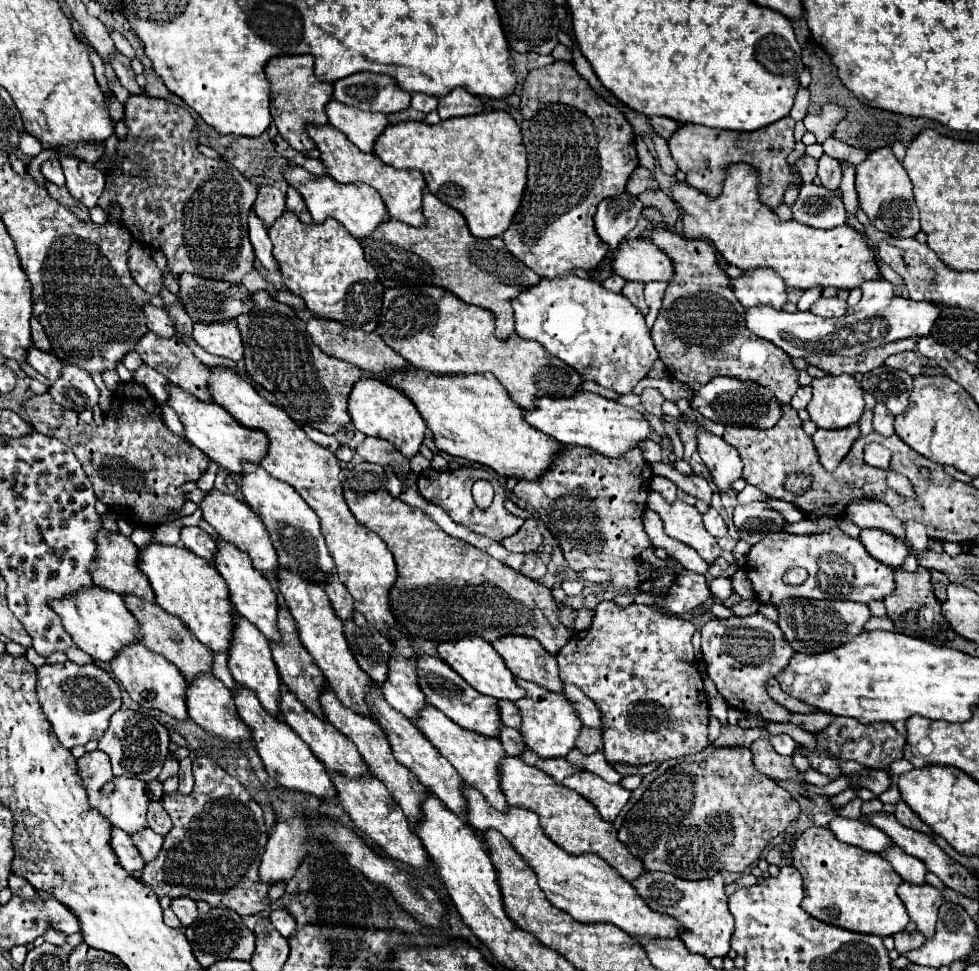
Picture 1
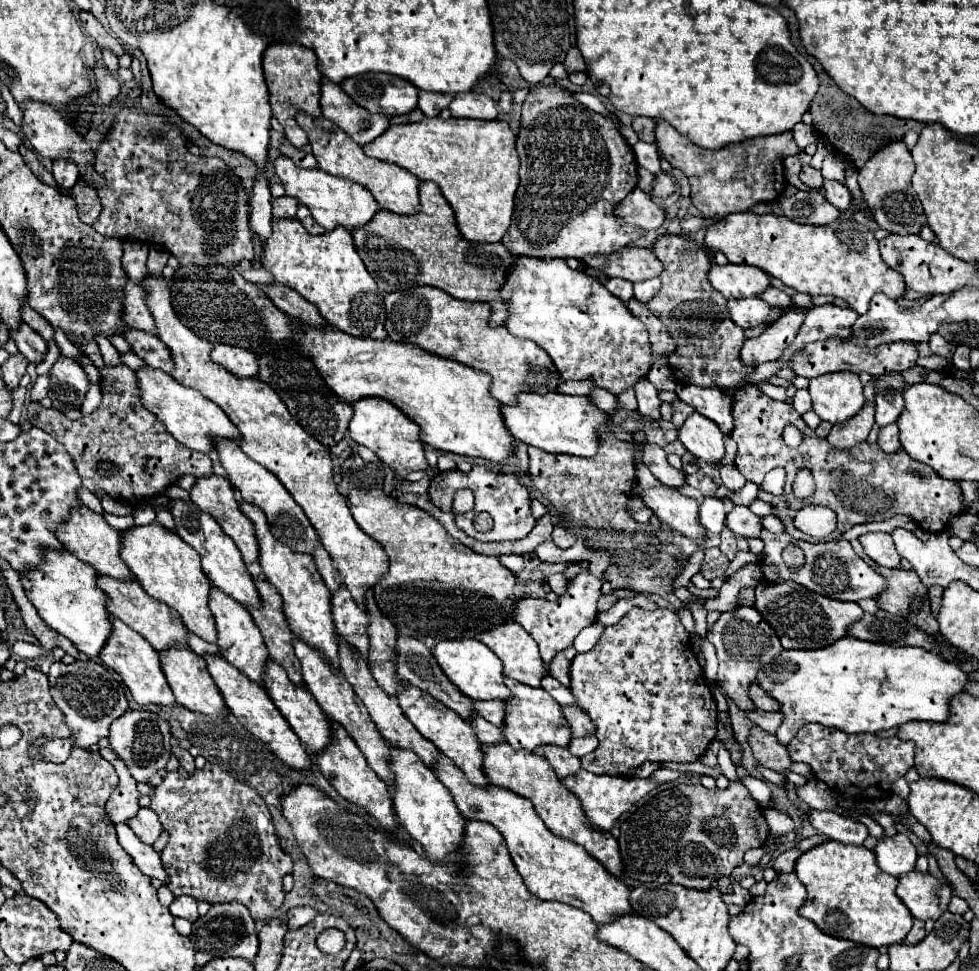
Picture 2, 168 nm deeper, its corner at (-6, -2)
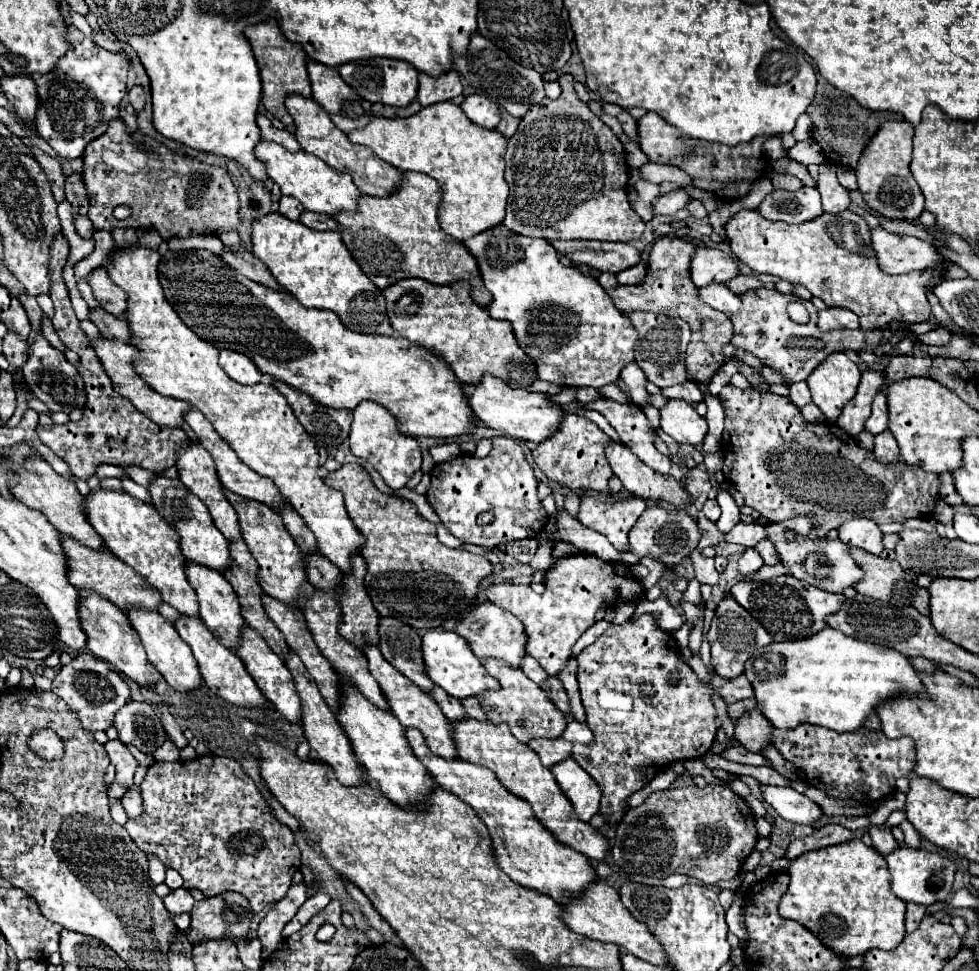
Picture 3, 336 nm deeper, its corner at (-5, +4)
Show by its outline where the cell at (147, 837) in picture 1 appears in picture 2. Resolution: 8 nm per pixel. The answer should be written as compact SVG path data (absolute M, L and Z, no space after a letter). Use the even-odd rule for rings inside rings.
M151 809L137 811L137 815L133 819L129 819L127 825L147 845L153 845L157 841L157 837L161 835L161 823L159 823L157 815Z

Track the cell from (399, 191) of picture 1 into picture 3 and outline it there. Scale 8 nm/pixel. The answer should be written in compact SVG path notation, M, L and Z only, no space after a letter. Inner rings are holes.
M288 95L286 99L286 109L294 119L296 125L296 139L302 145L304 151L316 155L318 159L322 159L324 163L328 163L330 167L338 169L338 171L346 171L352 175L354 183L358 185L358 189L364 195L374 195L374 197L386 197L390 193L394 193L398 189L398 183L402 181L402 173L392 167L390 163L382 161L380 157L376 157L376 153L372 153L368 147L356 145L348 139L346 133L342 133L332 119L328 117L328 113L314 101L314 99L304 99L298 95Z

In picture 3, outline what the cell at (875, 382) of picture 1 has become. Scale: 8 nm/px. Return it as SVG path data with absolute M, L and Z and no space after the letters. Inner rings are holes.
M886 379L882 389L878 391L878 395L874 397L874 403L872 403L872 415L870 419L866 421L866 431L878 435L880 431L886 429L888 425L888 403L886 403L886 391L890 387L890 381Z

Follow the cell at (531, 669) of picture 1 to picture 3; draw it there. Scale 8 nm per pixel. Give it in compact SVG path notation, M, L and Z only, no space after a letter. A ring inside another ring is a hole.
M490 601L480 603L476 609L472 609L458 625L456 633L462 635L476 653L478 659L500 659L506 661L512 667L520 667L524 655L526 655L526 643L528 635L524 633L524 625L520 619L516 619L512 613L500 609L498 605L492 605Z

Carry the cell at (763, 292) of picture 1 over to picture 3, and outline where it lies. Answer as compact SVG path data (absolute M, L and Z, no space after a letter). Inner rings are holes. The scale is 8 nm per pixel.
M698 247L696 253L692 255L692 281L696 287L706 287L712 283L728 283L732 277L738 277L740 269L738 269L738 261L734 257L730 257L728 253L720 251L720 249L710 249L710 247Z

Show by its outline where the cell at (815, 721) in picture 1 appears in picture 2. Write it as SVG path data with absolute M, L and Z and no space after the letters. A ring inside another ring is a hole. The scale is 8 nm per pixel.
M745 711L747 719L751 719L755 725L759 725L761 729L769 731L769 733L775 733L777 731L777 725L781 725L783 721L783 715L779 715L779 711L773 711L773 713L767 713L767 711Z

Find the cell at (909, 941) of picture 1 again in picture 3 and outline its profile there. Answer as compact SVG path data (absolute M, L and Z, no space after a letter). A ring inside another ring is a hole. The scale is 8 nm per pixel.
M908 903L908 909L906 909L906 933L912 933L912 929L916 929L920 925L920 921L924 919L924 911L926 911L926 907Z

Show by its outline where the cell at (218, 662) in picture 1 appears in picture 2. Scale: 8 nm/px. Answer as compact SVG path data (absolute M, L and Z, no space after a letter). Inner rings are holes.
M191 631L187 633L187 643L189 643L189 647L191 647L191 649L193 649L197 655L205 655L205 653L215 655L215 653L217 653L217 647L215 647L215 645L201 641L201 639L199 639L197 635L193 635Z

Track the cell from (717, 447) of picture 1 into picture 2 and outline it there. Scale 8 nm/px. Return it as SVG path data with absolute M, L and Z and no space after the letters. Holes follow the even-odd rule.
M693 413L685 419L685 423L677 429L677 439L685 445L687 451L707 463L719 463L725 457L723 433L701 413Z

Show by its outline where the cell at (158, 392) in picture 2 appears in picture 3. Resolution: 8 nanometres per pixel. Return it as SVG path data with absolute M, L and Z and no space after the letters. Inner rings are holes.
M92 341L90 343L94 349L96 349L96 355L100 355L102 363L104 363L104 369L108 373L108 377L112 379L112 385L114 389L130 399L134 403L134 407L138 411L142 411L146 417L150 417L154 423L158 425L164 425L164 427L182 427L184 425L184 415L190 411L190 405L186 401L180 401L180 399L174 399L174 397L164 397L160 395L158 391L154 391L134 369L134 349L132 345L122 345L122 341Z

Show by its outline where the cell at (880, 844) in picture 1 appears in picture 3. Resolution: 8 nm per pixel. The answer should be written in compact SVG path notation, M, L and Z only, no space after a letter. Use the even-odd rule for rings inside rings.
M762 785L762 793L764 793L764 799L776 809L776 813L786 821L814 825L824 817L822 809L812 799L800 795L792 787Z

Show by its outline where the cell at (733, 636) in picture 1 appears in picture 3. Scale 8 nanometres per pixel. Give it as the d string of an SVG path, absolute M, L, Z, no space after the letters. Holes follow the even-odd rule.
M722 599L718 609L714 611L714 619L708 631L708 643L712 649L712 667L724 679L734 679L744 673L744 663L754 651L772 643L772 635L736 601L736 599Z

